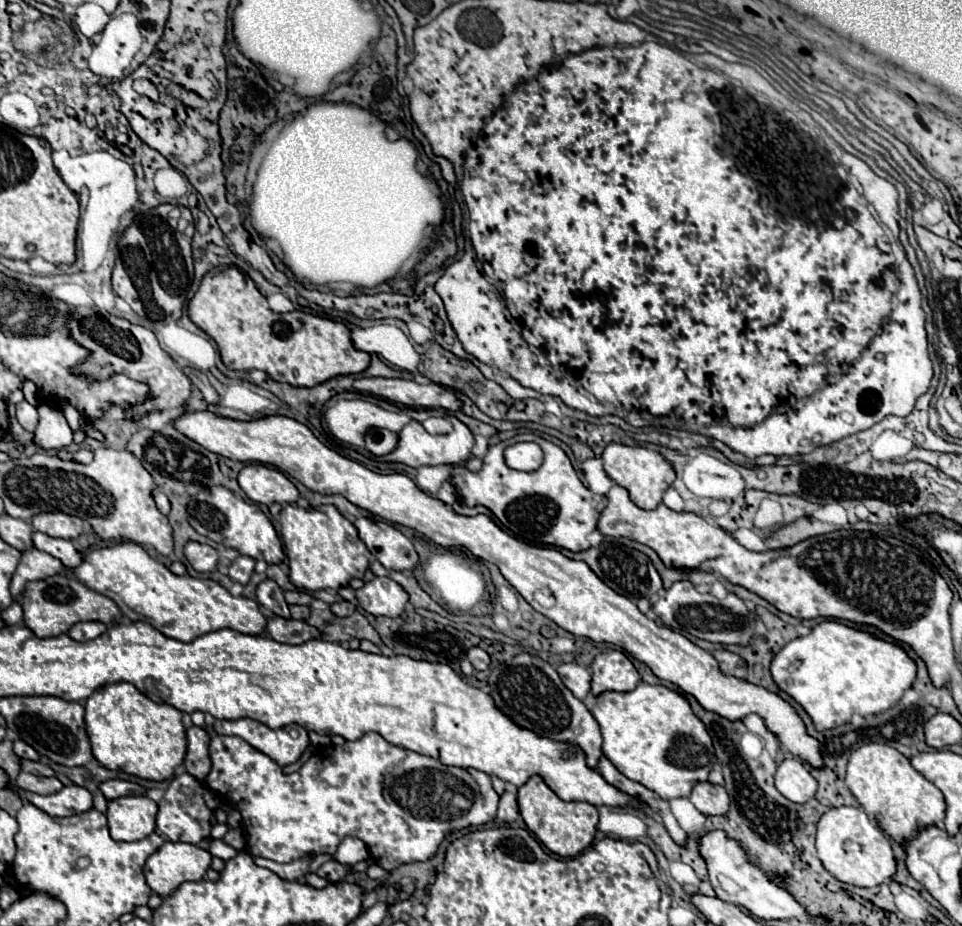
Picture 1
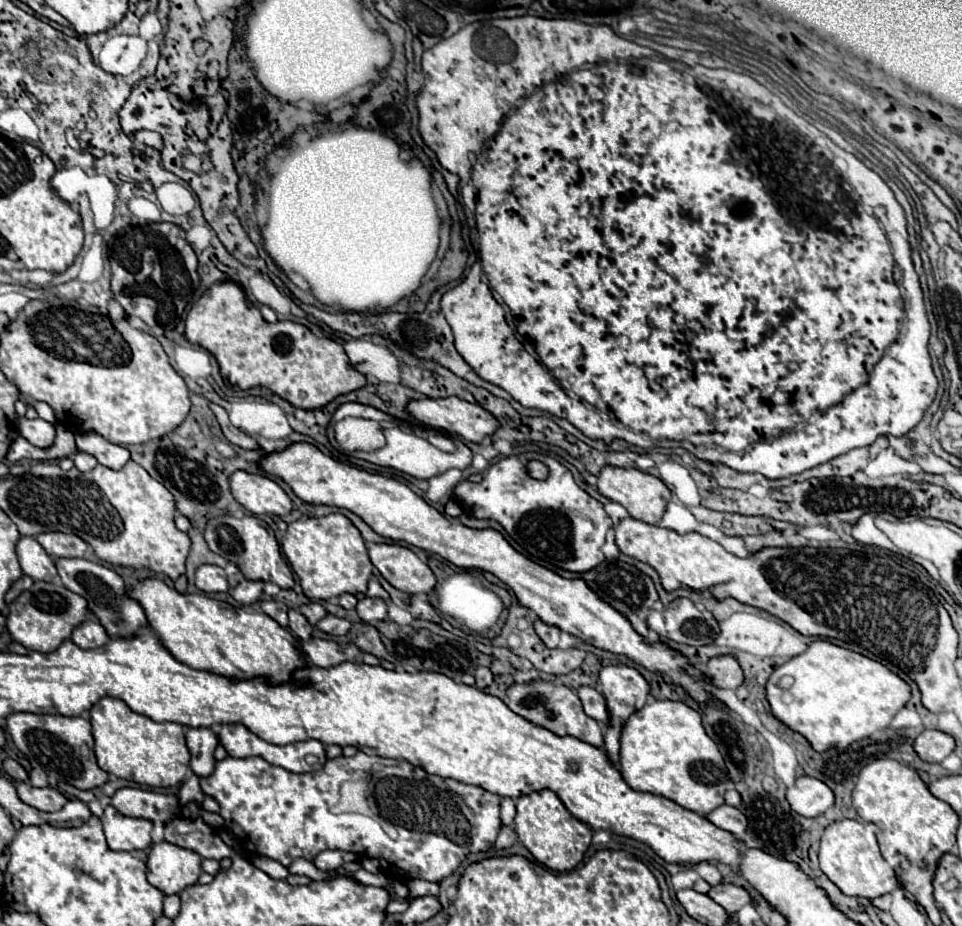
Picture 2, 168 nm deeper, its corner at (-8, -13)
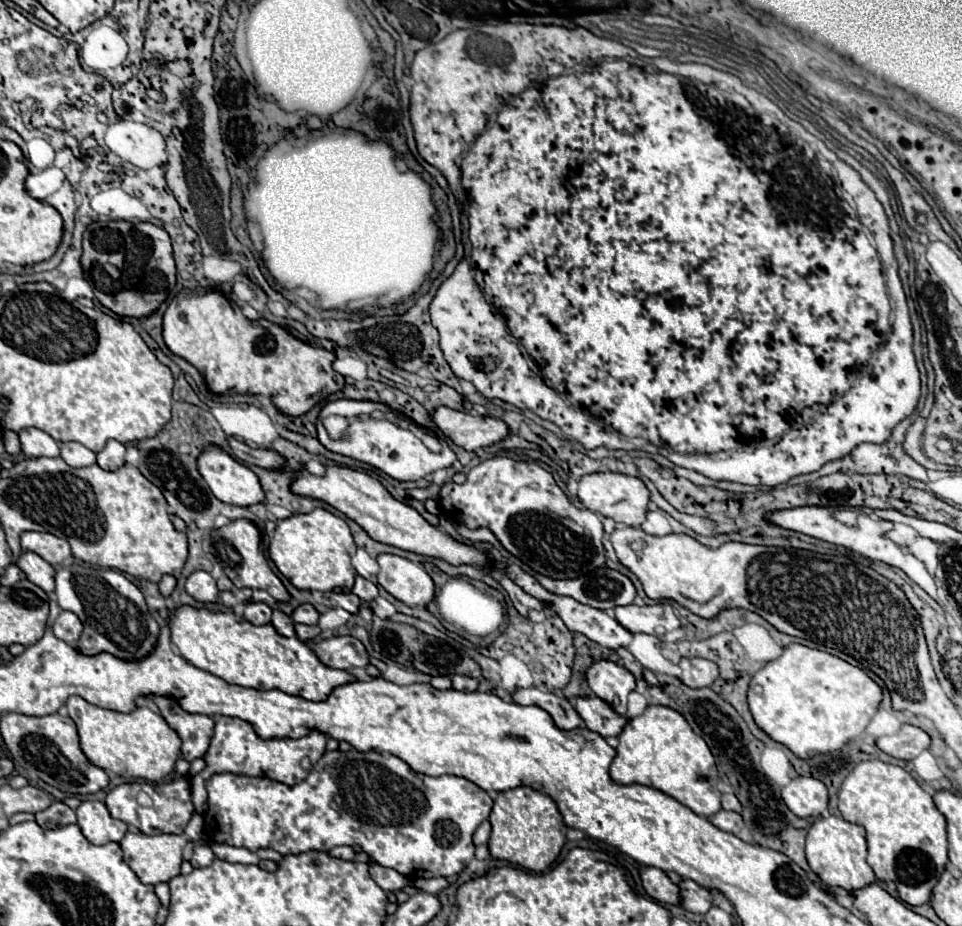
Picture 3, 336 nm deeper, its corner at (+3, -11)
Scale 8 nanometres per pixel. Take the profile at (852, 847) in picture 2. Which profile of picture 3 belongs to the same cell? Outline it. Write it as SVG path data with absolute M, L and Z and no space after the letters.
M841 816L819 818L807 832L807 846L805 846L807 862L811 870L831 888L841 886L845 890L865 888L865 884L875 884L875 872L865 862L867 844L865 844L865 828L859 824L851 824Z

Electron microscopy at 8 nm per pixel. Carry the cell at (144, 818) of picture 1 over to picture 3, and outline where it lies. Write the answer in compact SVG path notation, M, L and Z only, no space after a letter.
M81 802L77 812L77 824L83 830L85 838L93 844L121 842L121 836L129 830L127 824L113 818L103 802Z

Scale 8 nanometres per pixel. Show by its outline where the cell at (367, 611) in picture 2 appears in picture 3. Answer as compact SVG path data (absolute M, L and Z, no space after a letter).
M327 592L327 596L331 598L331 606L341 606L341 608L345 608L347 612L351 612L351 614L357 614L359 612L359 606L361 606L361 600L359 600L359 596L355 596L355 594L351 594L351 592Z

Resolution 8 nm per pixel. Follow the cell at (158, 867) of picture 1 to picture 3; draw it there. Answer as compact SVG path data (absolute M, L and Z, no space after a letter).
M194 813L188 822L184 833L181 835L174 834L158 834L146 835L143 832L127 832L125 838L119 842L125 854L125 862L129 864L129 868L137 874L137 878L143 884L159 884L159 882L169 882L171 878L175 878L181 870L181 862L183 862L183 846L187 840L198 840L197 832L202 832L202 840L207 838L204 818L198 813Z

